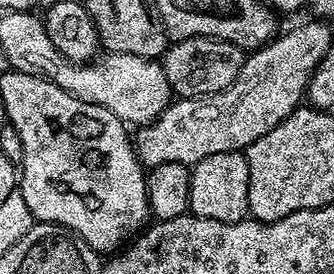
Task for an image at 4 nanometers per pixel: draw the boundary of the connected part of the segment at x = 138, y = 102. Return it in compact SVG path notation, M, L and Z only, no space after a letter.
M45 36L42 38L42 64L35 73L58 84L58 88L86 104L98 104L114 112L114 116L118 116L121 122L136 128L145 122L153 122L167 108L168 103L173 101L172 85L166 80L164 67L159 61L111 52L103 56L83 64L72 62L62 56L54 44L50 44L50 36Z

